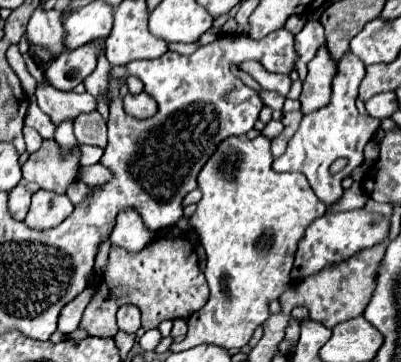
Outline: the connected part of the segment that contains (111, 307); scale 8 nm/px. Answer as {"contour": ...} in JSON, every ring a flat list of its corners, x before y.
{"contour":[[159,238,137,254,113,246,103,282,83,314,81,328,85,328,92,337,114,337,117,332,117,308,121,304,135,304,141,310,143,328,151,330,157,328,163,320,187,318,189,314,201,310,201,306,207,304,209,295,207,280,189,240]]}

